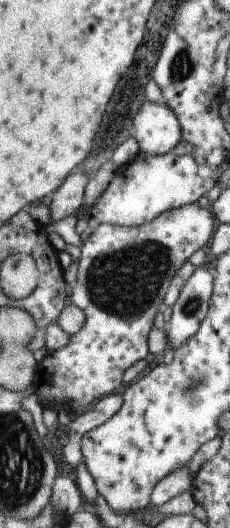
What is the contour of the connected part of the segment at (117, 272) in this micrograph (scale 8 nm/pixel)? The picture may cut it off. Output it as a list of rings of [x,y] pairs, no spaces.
[[[192,203],[167,210],[149,223],[135,227],[100,223],[84,233],[76,264],[76,281],[68,291],[68,302],[83,312],[83,325],[78,332],[70,335],[69,343],[64,348],[48,353],[37,363],[31,384],[42,408],[72,407],[75,411],[86,410],[83,407],[93,400],[112,393],[129,366],[141,358],[149,359],[147,334],[153,328],[156,312],[163,306],[163,296],[170,279],[193,252],[201,247],[207,248],[213,233],[213,219],[210,211]]]

